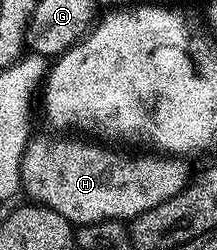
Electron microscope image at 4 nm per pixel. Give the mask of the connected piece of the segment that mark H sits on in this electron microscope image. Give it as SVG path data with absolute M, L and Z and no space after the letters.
M42 135L31 138L26 144L26 152L22 155L22 185L21 190L27 191L31 195L35 204L52 209L56 213L60 213L60 217L64 217L71 225L81 225L84 223L95 223L96 221L108 221L109 219L121 219L129 221L136 218L140 213L144 213L147 209L152 209L156 205L164 205L164 201L168 201L168 197L176 197L176 193L180 193L191 182L192 171L190 175L190 167L185 163L186 159L175 157L170 153L156 153L160 155L129 155L126 151L113 151L110 147L101 147L98 143L85 143L82 139L53 139L50 135Z

